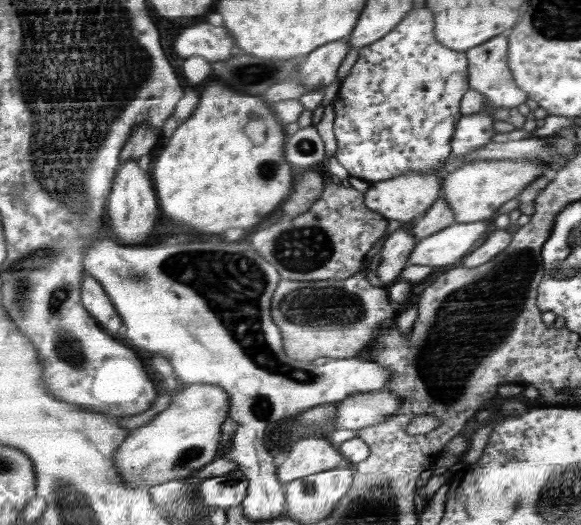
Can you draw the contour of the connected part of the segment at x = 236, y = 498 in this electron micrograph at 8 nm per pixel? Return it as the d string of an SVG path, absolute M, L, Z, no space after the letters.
M237 468L230 473L214 476L198 485L197 495L206 508L230 509L239 506L247 494L247 477Z

